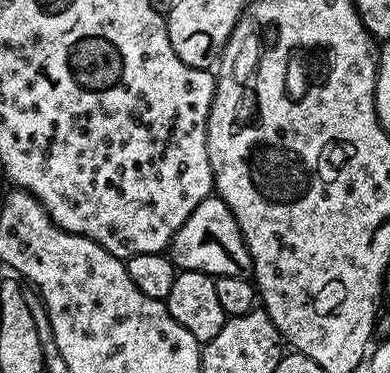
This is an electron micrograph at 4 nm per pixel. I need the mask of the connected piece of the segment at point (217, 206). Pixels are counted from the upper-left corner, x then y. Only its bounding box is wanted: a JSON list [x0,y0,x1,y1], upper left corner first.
[168,194,254,278]

